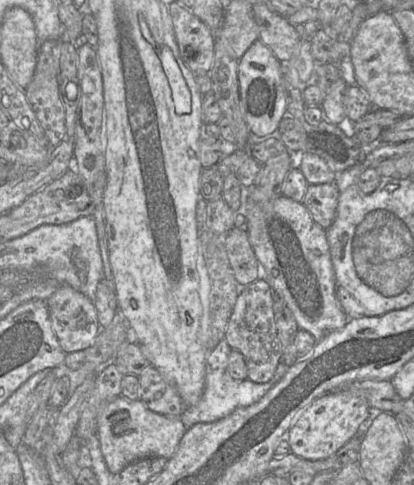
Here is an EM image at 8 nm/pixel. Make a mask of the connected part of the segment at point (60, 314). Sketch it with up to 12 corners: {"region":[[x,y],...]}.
{"region":[[69,285],[46,301],[65,354],[102,330],[94,302]]}

